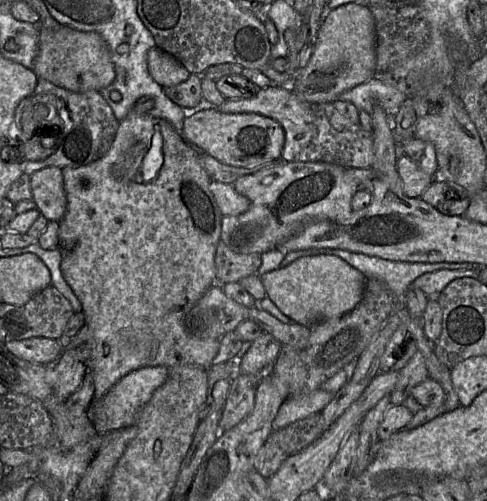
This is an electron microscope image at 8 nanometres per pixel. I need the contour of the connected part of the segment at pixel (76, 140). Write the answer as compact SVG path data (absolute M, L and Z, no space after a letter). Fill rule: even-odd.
M38 78L34 94L50 94L57 101L57 111L63 124L61 143L58 149L46 159L28 160L21 158L25 143L17 143L17 155L21 159L24 173L32 175L38 170L50 166L79 167L92 163L101 158L110 148L117 132L119 121L99 91L72 92L52 82Z

